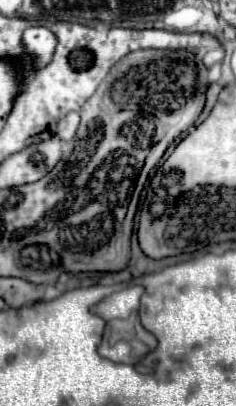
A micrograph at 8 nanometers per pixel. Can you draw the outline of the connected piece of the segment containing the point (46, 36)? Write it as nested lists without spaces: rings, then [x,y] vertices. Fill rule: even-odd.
[[[29,27],[23,33],[23,43],[25,43],[27,51],[37,57],[37,63],[45,65],[45,63],[49,63],[53,51],[55,51],[57,38],[47,27]]]

